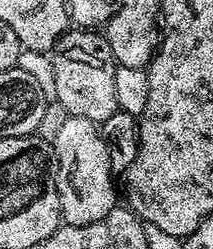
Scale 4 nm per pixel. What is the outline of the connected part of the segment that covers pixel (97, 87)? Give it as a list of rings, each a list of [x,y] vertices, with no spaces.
[[[69,29],[56,40],[50,56],[54,67],[54,99],[66,107],[70,117],[99,123],[116,113],[118,98],[114,88],[114,71],[117,63],[103,32]]]

